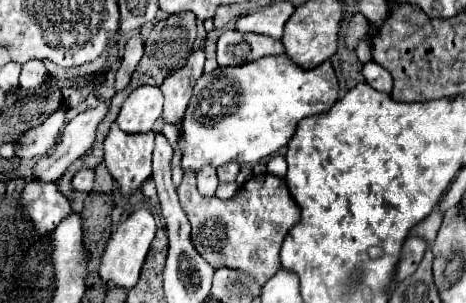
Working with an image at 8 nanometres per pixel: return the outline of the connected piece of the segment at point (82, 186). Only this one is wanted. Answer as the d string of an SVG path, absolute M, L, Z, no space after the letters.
M87 168L87 170L79 170L73 178L73 188L75 190L81 190L81 192L91 192L93 188L93 180L95 180L95 170Z

